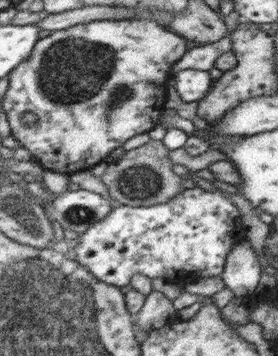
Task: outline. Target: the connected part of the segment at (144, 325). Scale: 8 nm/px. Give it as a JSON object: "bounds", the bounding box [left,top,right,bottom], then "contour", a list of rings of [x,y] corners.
{"bounds":[134,291,176,331],"contour":[[[151,291],[145,296],[143,307],[134,315],[134,323],[137,331],[155,330],[165,326],[176,315],[176,309],[172,299],[164,293]]]}

